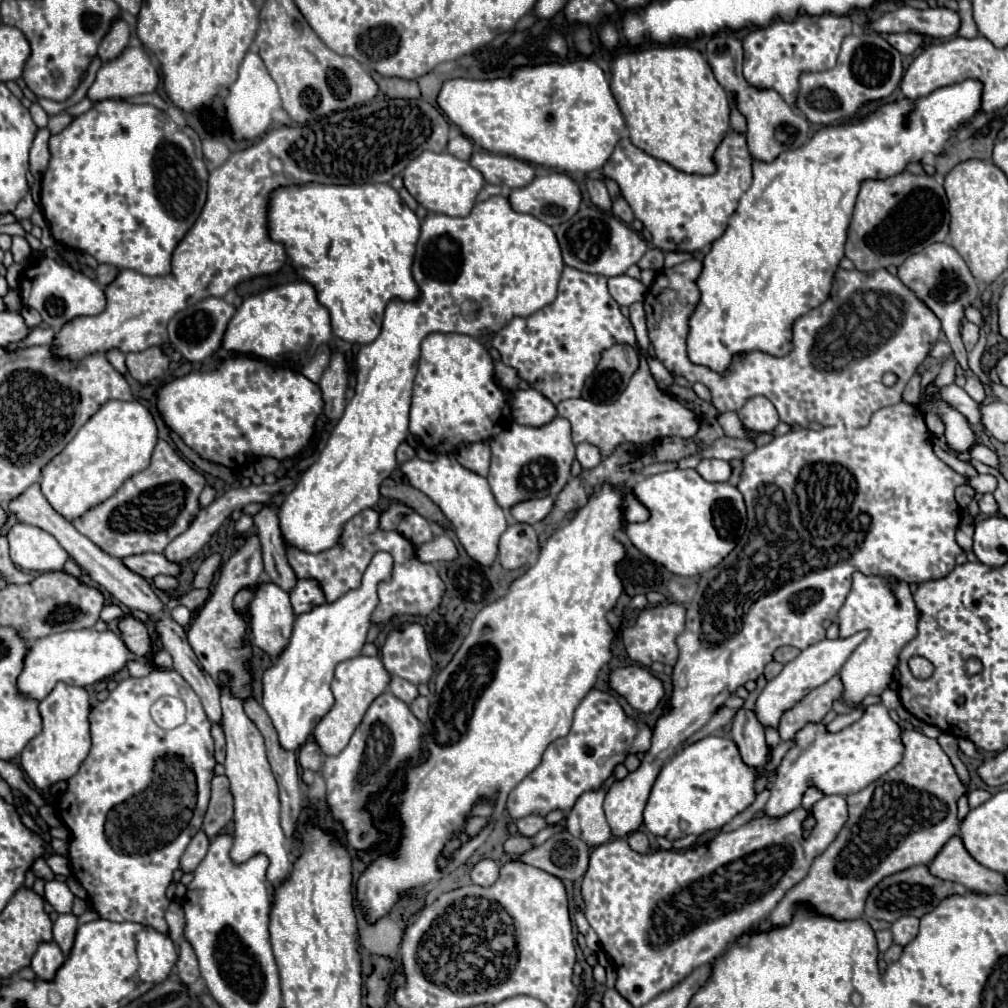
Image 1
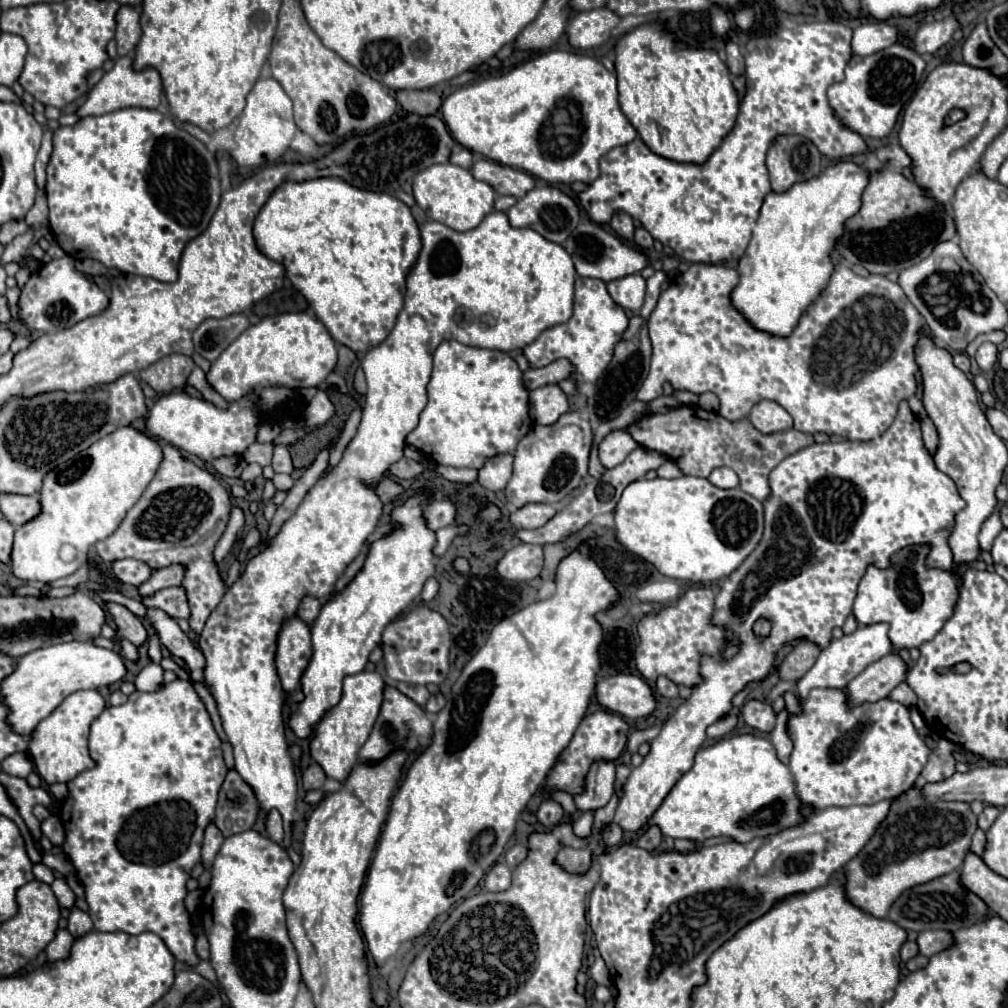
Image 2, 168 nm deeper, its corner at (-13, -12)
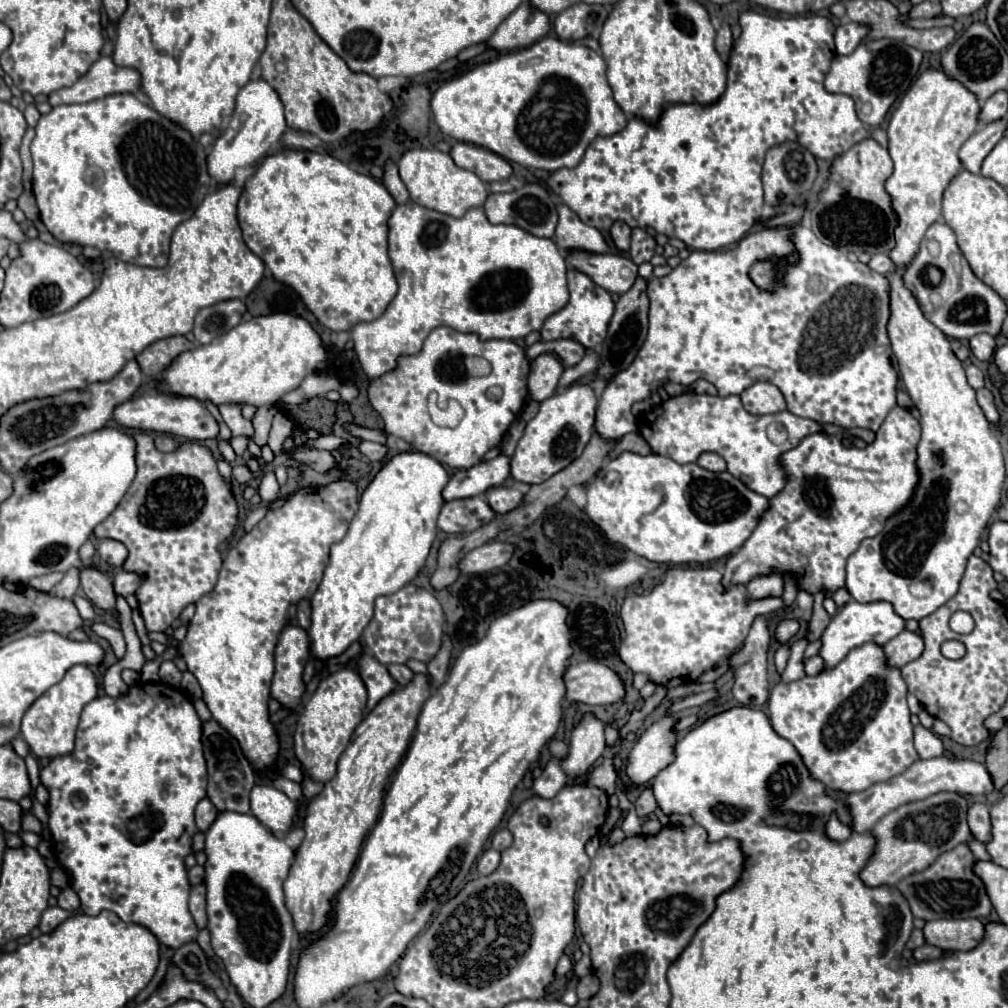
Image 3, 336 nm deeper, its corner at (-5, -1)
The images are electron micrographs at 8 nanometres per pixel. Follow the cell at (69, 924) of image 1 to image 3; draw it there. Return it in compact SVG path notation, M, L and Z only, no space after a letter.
M71 888L61 890L61 894L59 894L57 900L59 900L59 908L63 908L63 910L73 910L73 912L77 912L79 906L81 906L79 896L77 896Z

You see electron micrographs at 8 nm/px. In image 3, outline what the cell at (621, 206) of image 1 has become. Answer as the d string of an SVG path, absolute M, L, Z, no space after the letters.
M635 228L631 234L631 260L639 266L643 262L649 262L653 258L653 250L655 250L655 238L651 238L645 230Z

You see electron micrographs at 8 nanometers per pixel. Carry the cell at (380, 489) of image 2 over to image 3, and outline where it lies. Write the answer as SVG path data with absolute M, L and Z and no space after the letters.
M307 446L295 448L293 458L297 458L299 462L303 462L303 464L307 464L309 468L313 468L313 470L317 470L317 472L323 472L323 474L339 466L331 452L327 452L327 450L309 450Z

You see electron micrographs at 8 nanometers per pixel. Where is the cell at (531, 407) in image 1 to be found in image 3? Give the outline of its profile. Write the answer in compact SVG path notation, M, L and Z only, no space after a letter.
M543 354L531 362L529 372L529 398L543 402L557 392L563 364L553 354Z

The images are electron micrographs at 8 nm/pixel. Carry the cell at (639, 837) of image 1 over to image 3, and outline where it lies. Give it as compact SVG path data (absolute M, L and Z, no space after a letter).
M645 788L645 790L641 792L641 796L637 798L637 802L635 802L637 816L639 816L639 818L647 818L649 814L655 812L655 808L657 808L657 802L655 802L655 798L653 798L653 794L651 794L651 788Z

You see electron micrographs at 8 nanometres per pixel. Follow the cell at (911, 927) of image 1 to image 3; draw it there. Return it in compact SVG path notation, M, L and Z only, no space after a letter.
M931 920L923 926L925 942L941 950L971 950L983 938L983 922L967 920Z

